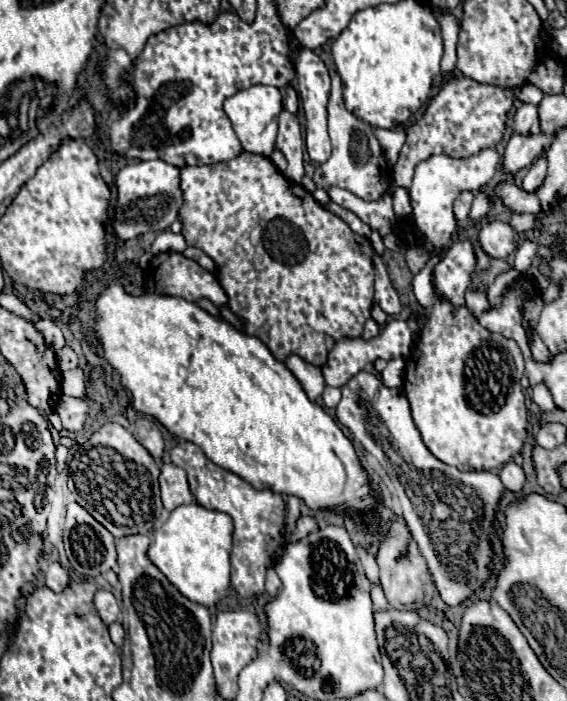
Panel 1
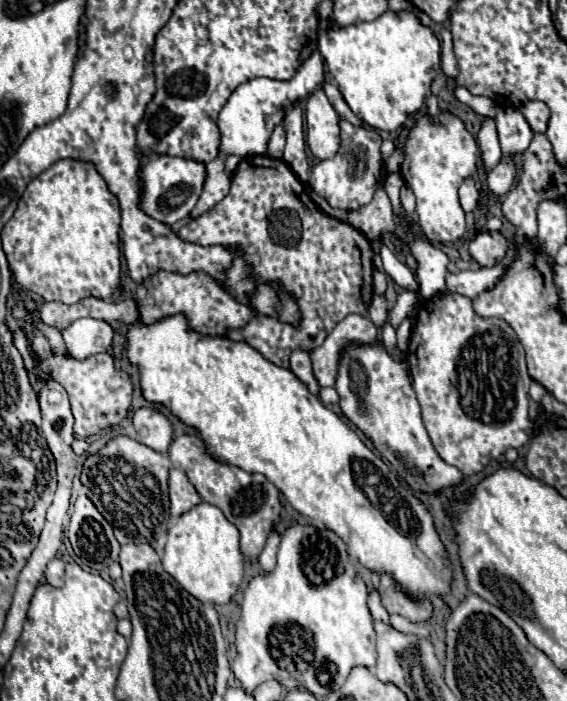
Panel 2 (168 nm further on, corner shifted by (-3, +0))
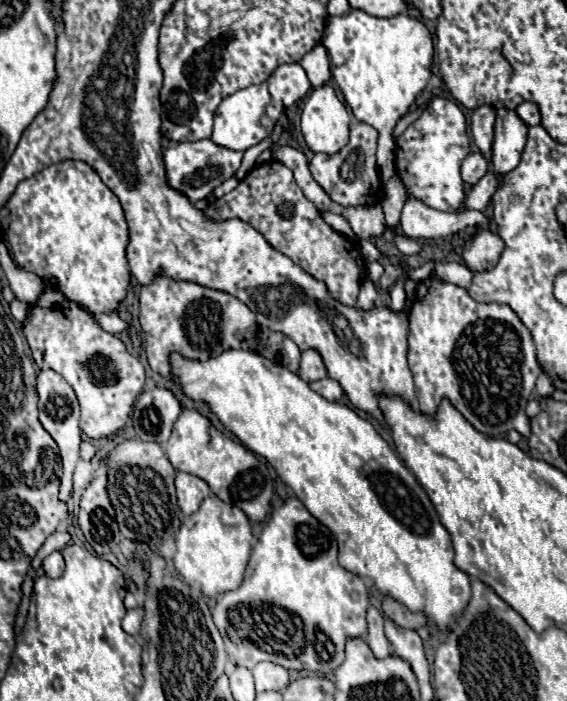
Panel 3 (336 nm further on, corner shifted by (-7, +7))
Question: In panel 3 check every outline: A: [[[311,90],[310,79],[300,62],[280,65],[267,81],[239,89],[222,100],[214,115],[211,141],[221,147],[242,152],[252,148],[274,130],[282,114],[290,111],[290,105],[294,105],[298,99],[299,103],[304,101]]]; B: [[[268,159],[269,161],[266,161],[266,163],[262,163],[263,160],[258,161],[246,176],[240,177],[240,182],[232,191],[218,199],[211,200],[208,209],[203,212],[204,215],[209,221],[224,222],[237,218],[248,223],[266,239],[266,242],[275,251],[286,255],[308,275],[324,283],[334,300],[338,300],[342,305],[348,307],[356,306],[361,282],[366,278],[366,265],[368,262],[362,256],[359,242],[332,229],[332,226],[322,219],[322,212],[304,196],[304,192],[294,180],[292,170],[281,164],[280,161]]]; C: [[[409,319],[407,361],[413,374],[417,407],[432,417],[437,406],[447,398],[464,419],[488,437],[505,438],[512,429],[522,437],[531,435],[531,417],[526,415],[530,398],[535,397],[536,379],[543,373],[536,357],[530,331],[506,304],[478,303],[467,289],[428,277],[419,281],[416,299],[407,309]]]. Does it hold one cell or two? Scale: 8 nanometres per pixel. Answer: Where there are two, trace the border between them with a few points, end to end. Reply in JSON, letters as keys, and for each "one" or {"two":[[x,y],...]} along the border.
{"A":"one","B":"one","C":"one"}

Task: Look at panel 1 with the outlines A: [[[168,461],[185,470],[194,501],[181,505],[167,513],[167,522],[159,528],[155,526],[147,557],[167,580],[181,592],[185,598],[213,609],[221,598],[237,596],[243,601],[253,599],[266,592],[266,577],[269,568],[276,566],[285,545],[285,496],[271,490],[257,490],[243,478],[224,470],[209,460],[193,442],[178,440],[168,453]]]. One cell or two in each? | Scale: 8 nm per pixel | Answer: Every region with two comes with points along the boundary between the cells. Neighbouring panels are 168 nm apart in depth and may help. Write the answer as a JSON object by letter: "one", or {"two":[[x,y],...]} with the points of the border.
{"A":{"two":[[194,501],[208,509],[223,511],[232,519],[229,551],[231,593]]}}

